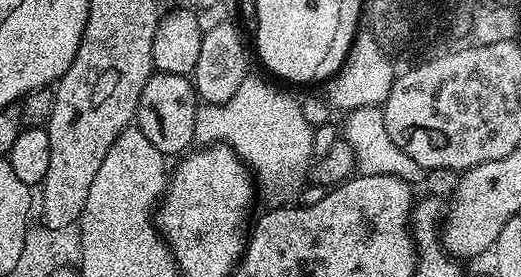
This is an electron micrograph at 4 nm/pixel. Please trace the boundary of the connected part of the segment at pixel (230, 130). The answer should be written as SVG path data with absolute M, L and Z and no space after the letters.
M248 76L242 80L238 92L225 103L197 105L192 141L200 148L217 144L228 146L254 175L255 185L272 201L269 203L284 204L305 189L308 158L313 157L313 129L302 116L296 98L292 99L260 78Z

